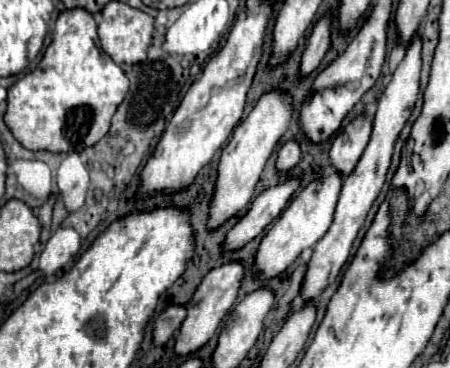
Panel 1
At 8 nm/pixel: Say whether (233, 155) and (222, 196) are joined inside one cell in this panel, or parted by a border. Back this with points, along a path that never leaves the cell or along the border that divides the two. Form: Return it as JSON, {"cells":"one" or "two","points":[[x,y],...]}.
{"cells":"one","points":[[230,176]]}

